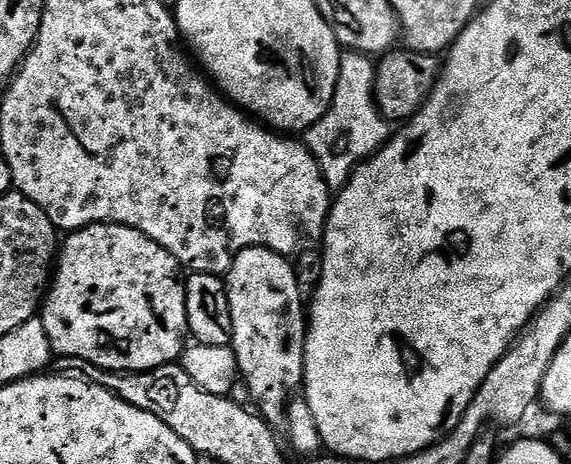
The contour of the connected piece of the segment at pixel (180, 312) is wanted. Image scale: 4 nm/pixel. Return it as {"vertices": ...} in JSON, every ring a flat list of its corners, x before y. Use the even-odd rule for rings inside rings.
{"vertices":[[96,222,94,226,72,231,66,238,69,239,66,242,64,239,60,247,55,273,39,311,54,355,78,358,117,374,174,365,187,345,184,338,189,334,183,270,175,256,155,244,151,236,117,222]]}

